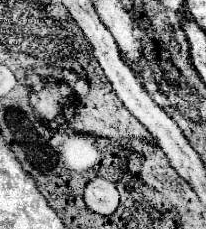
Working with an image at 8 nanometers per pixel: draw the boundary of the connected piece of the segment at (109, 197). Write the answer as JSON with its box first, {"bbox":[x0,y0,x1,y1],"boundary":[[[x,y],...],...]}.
{"bbox":[85,177,119,213],"boundary":[[[95,177],[85,187],[85,205],[93,213],[115,213],[119,205],[119,191],[113,181]]]}

